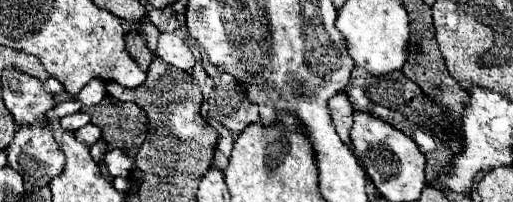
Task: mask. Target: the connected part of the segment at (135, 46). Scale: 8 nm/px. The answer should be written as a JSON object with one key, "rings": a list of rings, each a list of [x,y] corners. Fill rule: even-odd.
{"rings":[[[129,32],[125,36],[125,46],[127,46],[129,56],[135,60],[135,64],[145,72],[149,62],[151,62],[151,58],[153,58],[153,54],[149,56],[149,48],[147,48],[143,36],[139,36],[137,32]]]}

